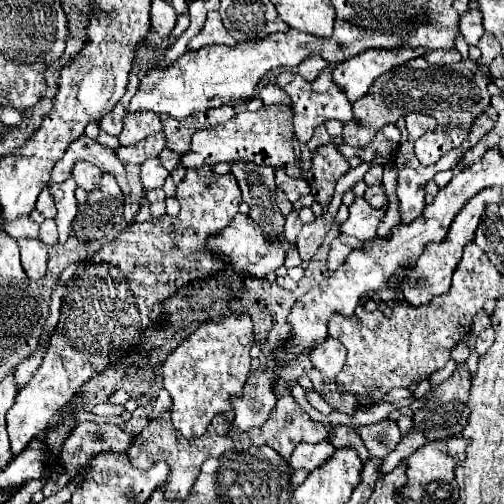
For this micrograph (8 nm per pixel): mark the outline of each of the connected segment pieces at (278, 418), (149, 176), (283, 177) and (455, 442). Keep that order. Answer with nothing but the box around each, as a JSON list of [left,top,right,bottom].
[[248,380,328,460],[140,158,168,190],[276,168,310,202],[448,436,470,463]]

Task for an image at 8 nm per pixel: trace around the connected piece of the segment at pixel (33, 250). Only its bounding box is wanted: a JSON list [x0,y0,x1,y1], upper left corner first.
[18,238,48,280]

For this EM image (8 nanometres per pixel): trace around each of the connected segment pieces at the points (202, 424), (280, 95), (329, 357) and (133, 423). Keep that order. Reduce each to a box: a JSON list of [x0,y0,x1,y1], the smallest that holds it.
[[162,312,254,436],[260,84,292,106],[310,336,346,378],[125,417,148,438]]

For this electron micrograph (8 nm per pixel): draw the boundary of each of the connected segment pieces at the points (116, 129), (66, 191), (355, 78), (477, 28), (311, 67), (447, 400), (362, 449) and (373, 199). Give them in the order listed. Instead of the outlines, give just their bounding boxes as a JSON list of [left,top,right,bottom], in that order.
[[98,104,126,136],[52,178,76,244],[334,48,426,102],[460,10,484,46],[296,56,328,80],[414,364,470,440],[330,426,368,460],[364,184,388,208]]

